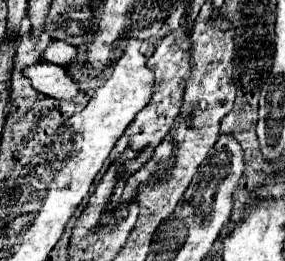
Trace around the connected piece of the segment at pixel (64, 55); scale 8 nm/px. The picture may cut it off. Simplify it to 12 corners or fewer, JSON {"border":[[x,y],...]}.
{"border":[[52,39],[44,61],[66,67],[76,61],[76,49]]}

